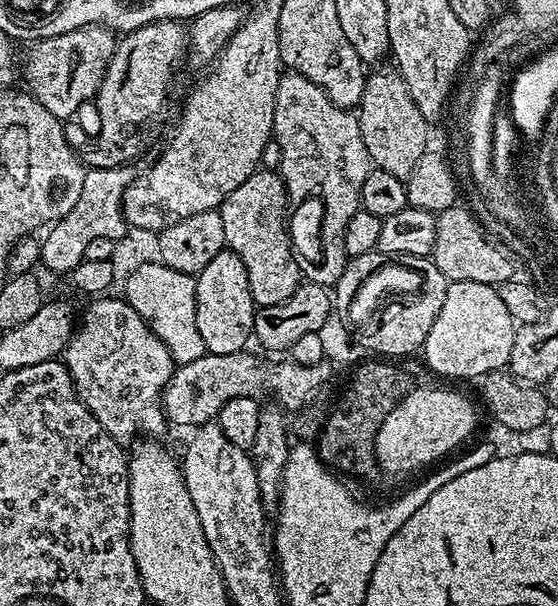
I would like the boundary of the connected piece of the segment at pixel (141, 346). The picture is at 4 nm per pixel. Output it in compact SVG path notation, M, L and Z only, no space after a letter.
M98 296L83 314L80 314L80 325L75 329L64 351L64 361L74 381L74 387L82 403L90 409L92 416L100 420L102 427L118 442L130 444L139 436L158 440L163 436L168 419L166 409L162 407L162 394L170 383L176 369L176 363L168 348L148 324L132 308L125 297L110 298Z

